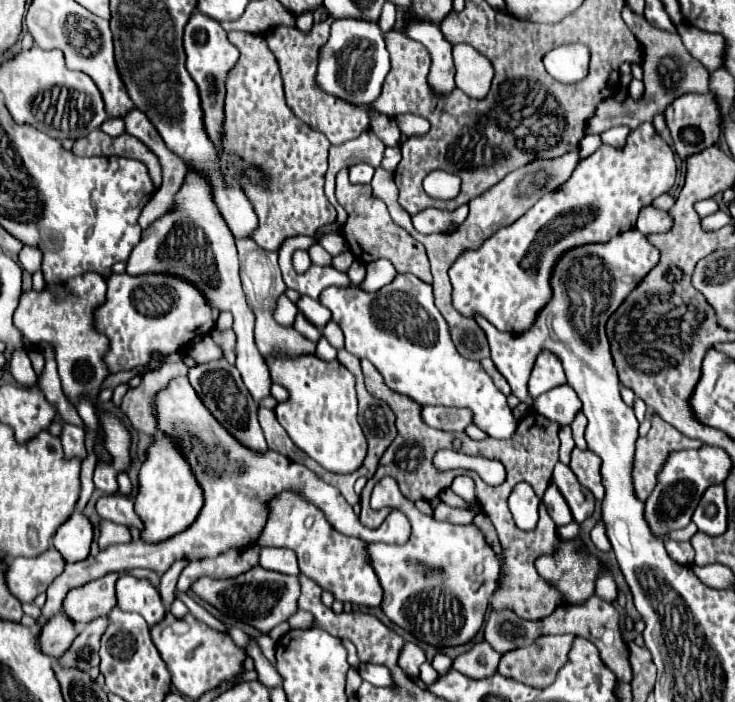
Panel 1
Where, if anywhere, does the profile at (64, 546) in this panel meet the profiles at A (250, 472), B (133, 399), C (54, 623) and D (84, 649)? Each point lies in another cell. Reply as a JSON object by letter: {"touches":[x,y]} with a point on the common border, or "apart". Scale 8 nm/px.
{"A":{"touches":[79,561]},"B":"apart","C":"apart","D":"apart"}

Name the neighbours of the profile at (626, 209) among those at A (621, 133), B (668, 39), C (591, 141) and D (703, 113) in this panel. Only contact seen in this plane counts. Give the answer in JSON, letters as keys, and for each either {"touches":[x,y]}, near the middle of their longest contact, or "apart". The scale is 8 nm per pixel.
{"A":{"touches":[615,147]},"B":{"touches":[640,124]},"C":{"touches":[591,153]},"D":{"touches":[674,154]}}

